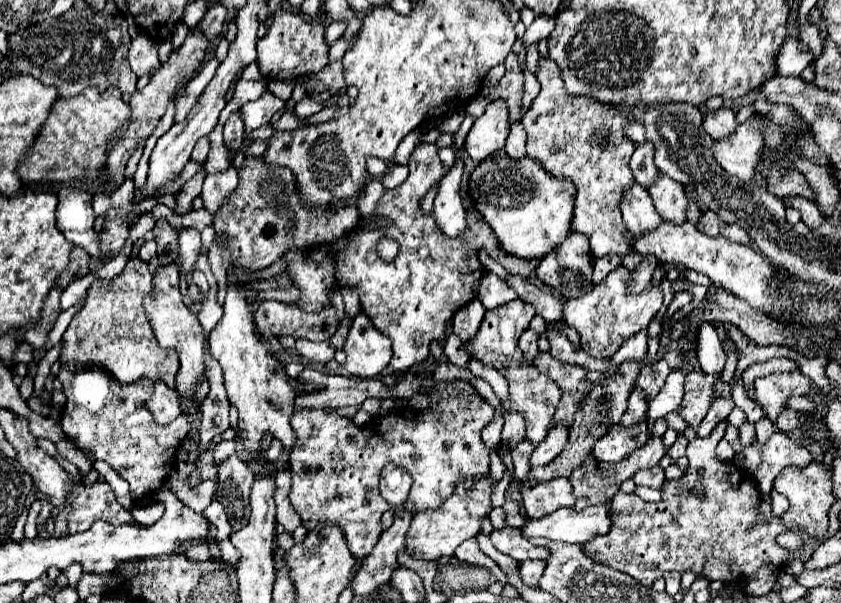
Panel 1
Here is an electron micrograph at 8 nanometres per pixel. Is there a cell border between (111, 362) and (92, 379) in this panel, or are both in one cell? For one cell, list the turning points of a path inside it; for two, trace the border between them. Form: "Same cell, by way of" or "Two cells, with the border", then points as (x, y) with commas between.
Two cells, with the border (67, 369), (71, 373), (77, 373), (77, 371), (95, 366), (99, 369), (104, 369), (105, 373), (108, 373), (120, 384), (129, 384)

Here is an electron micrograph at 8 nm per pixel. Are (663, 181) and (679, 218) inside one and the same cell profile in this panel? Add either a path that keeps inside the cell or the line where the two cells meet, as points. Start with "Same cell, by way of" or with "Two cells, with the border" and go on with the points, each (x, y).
Same cell, by way of (668, 192), (671, 209)

